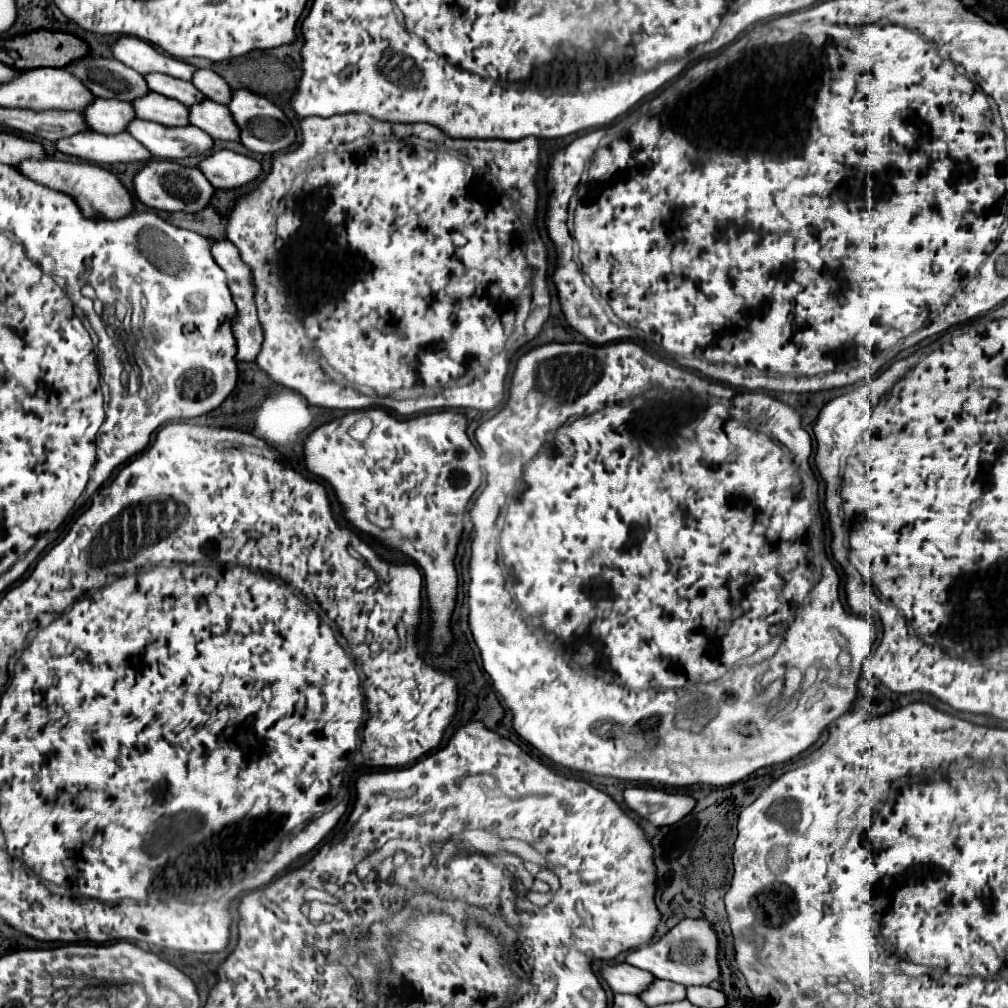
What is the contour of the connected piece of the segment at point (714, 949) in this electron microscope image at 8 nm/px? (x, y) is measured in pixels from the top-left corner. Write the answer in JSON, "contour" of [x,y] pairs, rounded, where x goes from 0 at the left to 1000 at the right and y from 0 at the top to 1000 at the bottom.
{"contour":[[[678,912],[670,918],[658,932],[652,936],[644,936],[622,945],[622,955],[646,963],[652,971],[662,971],[676,975],[680,979],[686,977],[703,977],[715,969],[713,959],[713,928],[707,922],[707,916],[701,912]]]}

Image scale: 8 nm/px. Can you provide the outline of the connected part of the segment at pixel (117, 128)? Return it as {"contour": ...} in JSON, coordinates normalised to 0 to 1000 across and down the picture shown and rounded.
{"contour":[[[94,98],[82,110],[86,124],[102,134],[118,134],[126,130],[126,122],[134,118],[134,110],[130,110],[130,102],[118,98]]]}

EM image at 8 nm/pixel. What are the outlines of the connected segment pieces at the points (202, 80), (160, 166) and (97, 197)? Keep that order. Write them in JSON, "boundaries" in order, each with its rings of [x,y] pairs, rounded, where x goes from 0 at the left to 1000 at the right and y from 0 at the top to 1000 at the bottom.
{"boundaries":[[[[197,68],[191,74],[191,84],[201,90],[205,94],[205,98],[213,100],[213,102],[221,102],[225,104],[229,100],[229,86],[221,80],[221,76],[217,76],[213,70],[207,68]]],[[[148,160],[136,174],[134,174],[134,184],[136,184],[136,195],[140,201],[152,207],[168,209],[168,211],[197,211],[201,209],[211,193],[213,186],[205,180],[205,176],[191,166],[182,166],[174,160]]],[[[25,158],[19,164],[19,170],[25,176],[29,176],[29,178],[33,178],[45,186],[51,186],[53,189],[63,189],[63,191],[70,193],[86,217],[92,215],[92,217],[114,219],[114,217],[122,217],[122,215],[134,211],[130,191],[122,186],[122,182],[110,170],[104,170],[96,164],[57,160],[57,158],[43,158],[43,160]]]]}

